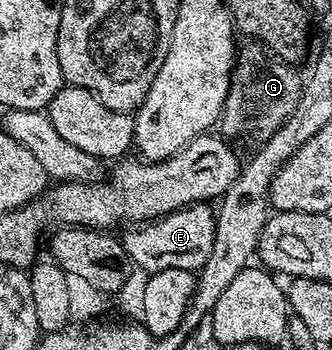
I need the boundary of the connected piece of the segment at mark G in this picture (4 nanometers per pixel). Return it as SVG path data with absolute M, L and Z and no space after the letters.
M248 42L239 49L236 67L232 70L230 90L224 108L220 111L218 128L225 137L249 136L255 142L269 140L294 114L302 87L302 76L293 65L272 55L263 44Z

